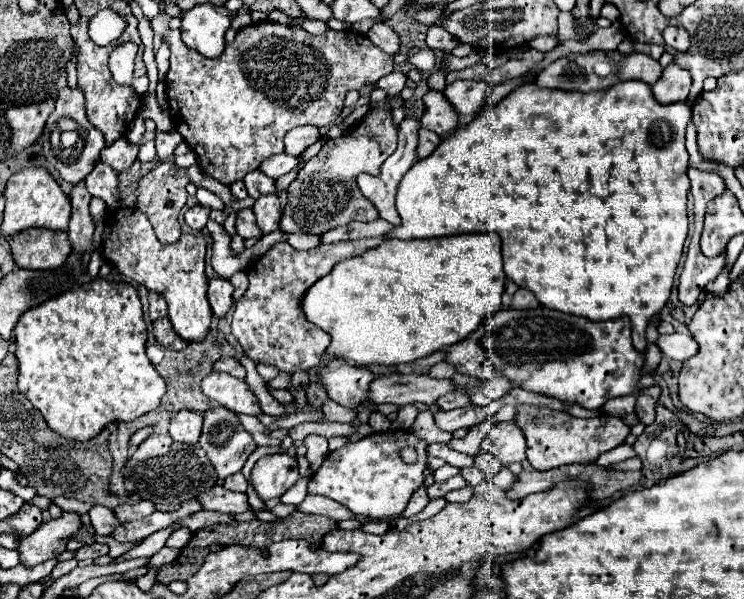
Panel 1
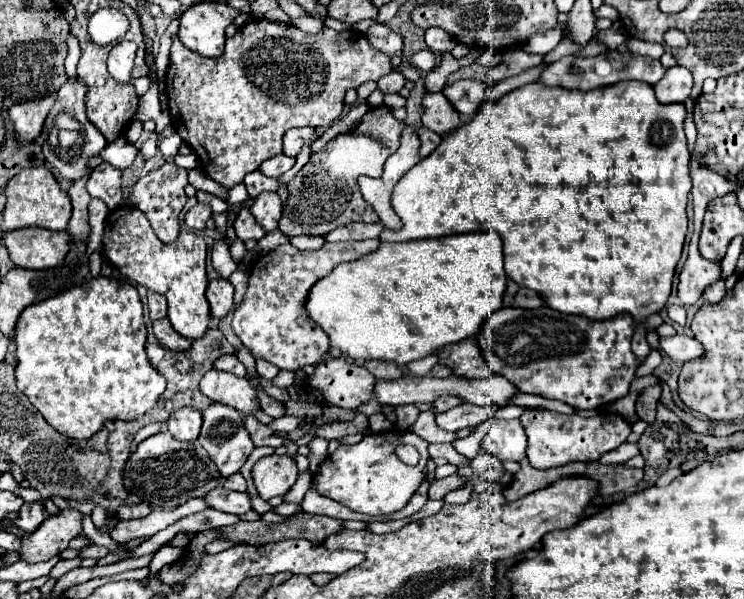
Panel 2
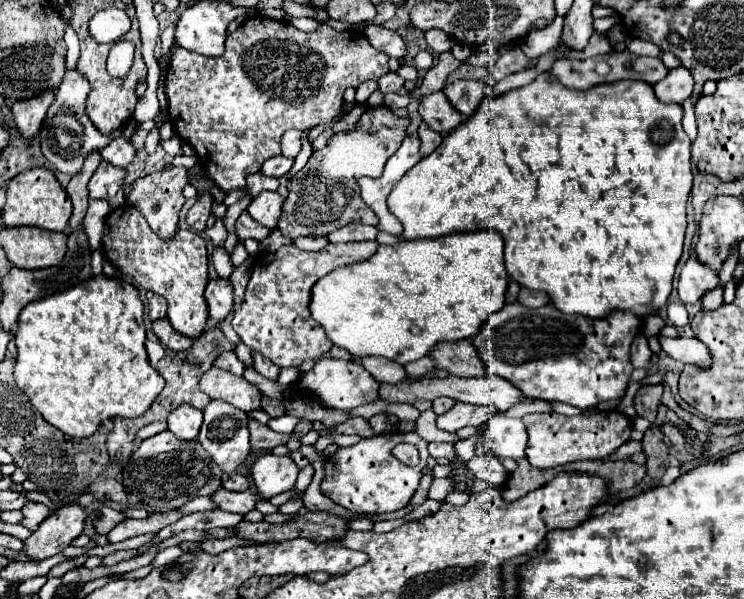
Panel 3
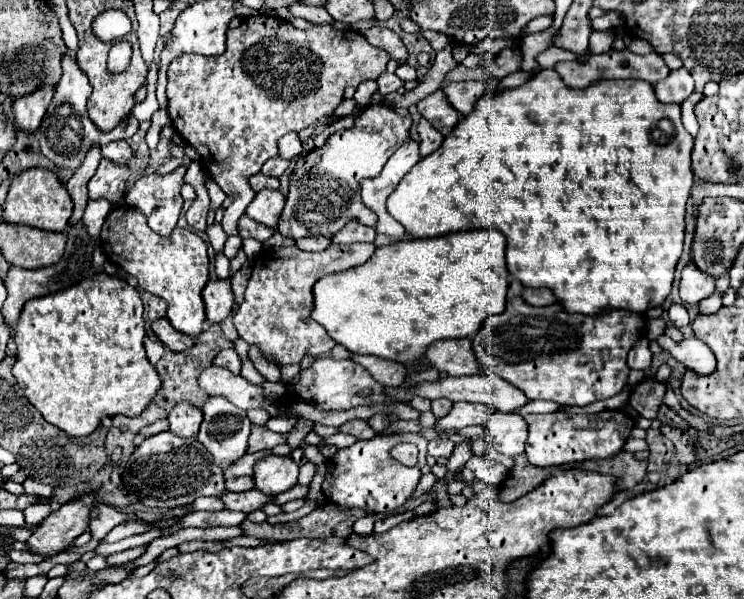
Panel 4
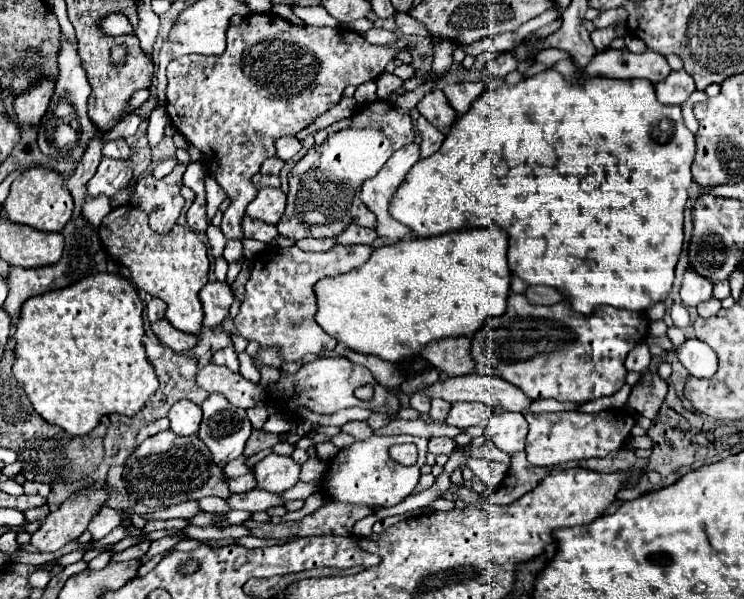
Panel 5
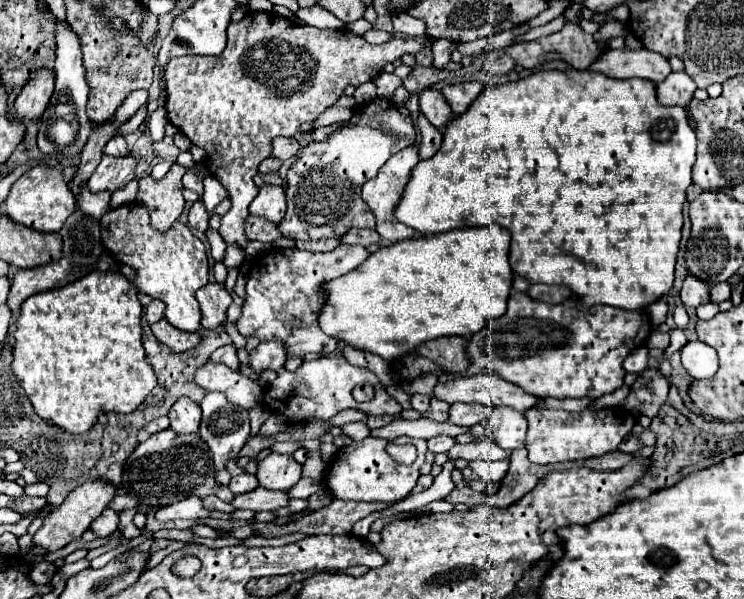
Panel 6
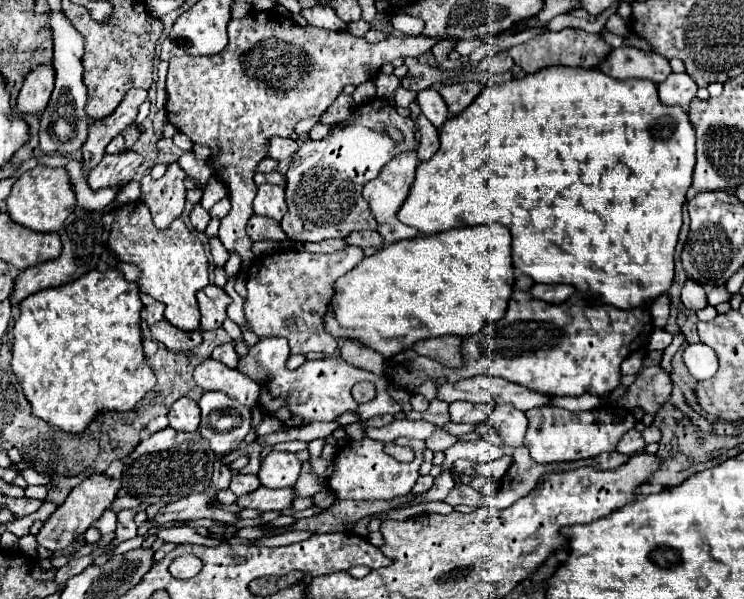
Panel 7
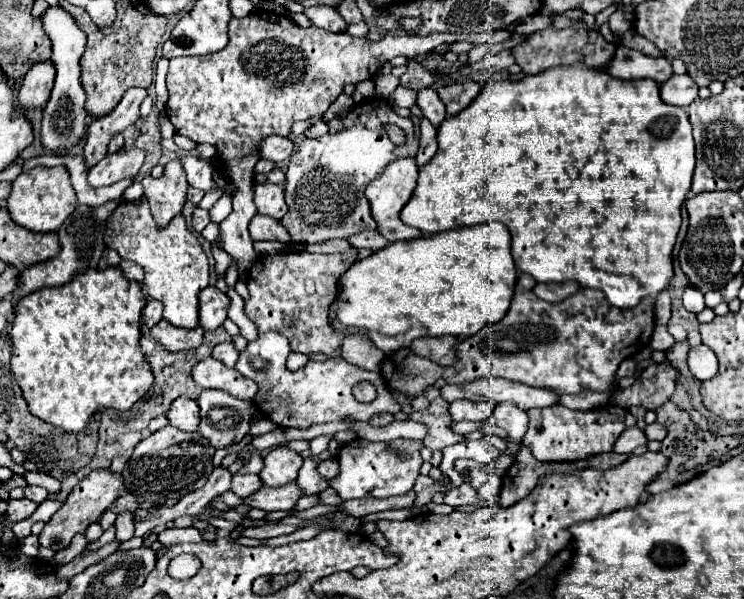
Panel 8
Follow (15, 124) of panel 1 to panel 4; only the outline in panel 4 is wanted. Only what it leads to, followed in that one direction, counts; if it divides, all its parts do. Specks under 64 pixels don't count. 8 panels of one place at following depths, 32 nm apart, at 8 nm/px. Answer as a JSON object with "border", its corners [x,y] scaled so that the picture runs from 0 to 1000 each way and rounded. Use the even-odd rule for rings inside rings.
{"border":[[[56,144],[38,160],[22,164],[19,167],[22,210],[38,220],[46,220],[54,210],[65,184],[65,174],[70,170],[70,160],[73,160],[73,144]]]}

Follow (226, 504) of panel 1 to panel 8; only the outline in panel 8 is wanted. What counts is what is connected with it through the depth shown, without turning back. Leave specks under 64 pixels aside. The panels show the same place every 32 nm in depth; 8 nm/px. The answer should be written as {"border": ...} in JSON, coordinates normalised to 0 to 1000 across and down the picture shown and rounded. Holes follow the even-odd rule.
{"border":[[[390,805],[374,815],[360,815],[352,811],[352,818],[347,818],[344,825],[339,825],[336,831],[328,831],[328,841],[339,845],[339,848],[349,848],[358,855],[366,851],[392,851],[401,838],[401,831],[409,828],[409,821],[403,818],[401,805]]]}

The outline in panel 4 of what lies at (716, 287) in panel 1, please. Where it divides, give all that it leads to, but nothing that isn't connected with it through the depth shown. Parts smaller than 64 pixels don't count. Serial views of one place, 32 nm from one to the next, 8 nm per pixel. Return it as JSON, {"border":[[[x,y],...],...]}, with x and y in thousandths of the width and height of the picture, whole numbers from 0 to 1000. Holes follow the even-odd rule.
{"border":[[[957,491],[954,497],[949,497],[949,501],[944,501],[944,504],[938,508],[938,518],[941,518],[941,524],[946,524],[946,528],[960,524],[960,521],[965,521],[968,514],[970,514],[970,497],[968,497],[965,491]]]}

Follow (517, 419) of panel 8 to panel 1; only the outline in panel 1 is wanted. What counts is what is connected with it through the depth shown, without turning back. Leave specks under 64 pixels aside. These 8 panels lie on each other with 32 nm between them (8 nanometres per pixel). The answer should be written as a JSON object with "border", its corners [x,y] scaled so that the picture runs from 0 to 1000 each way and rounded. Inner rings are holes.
{"border":[[[669,705],[661,711],[647,738],[645,748],[669,765],[677,778],[702,771],[707,765],[707,731],[694,705]]]}

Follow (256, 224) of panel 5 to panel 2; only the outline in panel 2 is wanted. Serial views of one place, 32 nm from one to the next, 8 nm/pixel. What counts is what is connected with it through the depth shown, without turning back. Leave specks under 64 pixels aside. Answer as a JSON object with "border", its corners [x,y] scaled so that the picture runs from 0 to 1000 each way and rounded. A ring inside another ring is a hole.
{"border":[[[325,347],[317,371],[315,371],[315,384],[317,384],[317,394],[323,401],[333,401],[333,397],[341,397],[341,401],[349,401],[355,397],[360,387],[347,377],[347,371],[341,371],[341,361],[336,357],[333,347]]]}

